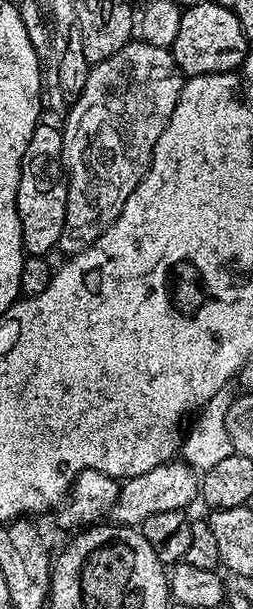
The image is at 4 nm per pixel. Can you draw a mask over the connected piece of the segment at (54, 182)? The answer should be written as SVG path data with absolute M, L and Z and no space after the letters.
M37 124L36 127L34 128L34 132L30 136L30 144L26 144L26 152L22 156L22 164L20 165L20 183L18 184L18 200L16 201L16 207L18 208L18 216L20 217L20 227L22 228L22 240L24 241L24 253L25 255L30 255L30 254L39 254L41 256L48 256L51 255L51 250L53 249L54 251L59 247L60 245L60 237L62 236L62 232L64 231L64 221L66 220L66 204L68 203L68 180L66 177L66 171L64 169L64 136L63 133L59 129L56 130L52 126L44 126L45 124Z

